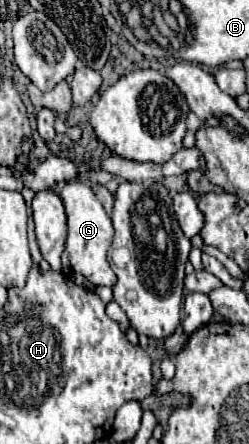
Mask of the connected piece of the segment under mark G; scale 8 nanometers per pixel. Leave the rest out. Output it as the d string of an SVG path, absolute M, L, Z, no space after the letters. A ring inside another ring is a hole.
M79 180L67 182L61 188L59 196L63 200L65 214L67 214L67 246L65 246L65 250L69 252L71 268L77 274L83 274L95 286L113 286L115 274L107 262L107 250L113 240L113 224L103 208L103 204L97 200L95 192Z

